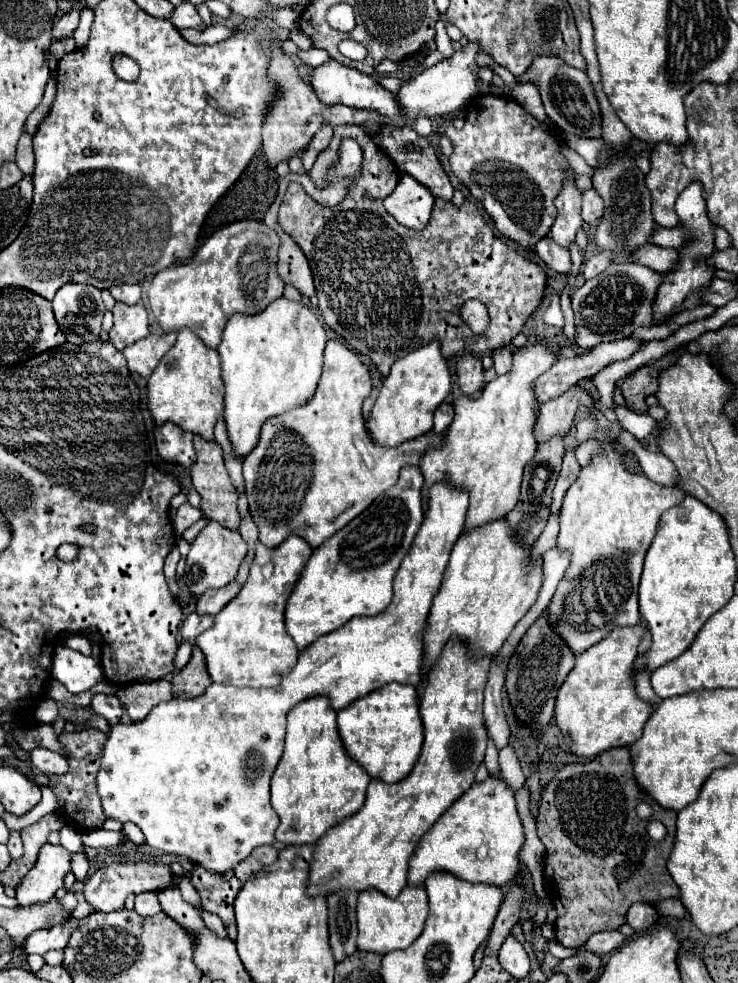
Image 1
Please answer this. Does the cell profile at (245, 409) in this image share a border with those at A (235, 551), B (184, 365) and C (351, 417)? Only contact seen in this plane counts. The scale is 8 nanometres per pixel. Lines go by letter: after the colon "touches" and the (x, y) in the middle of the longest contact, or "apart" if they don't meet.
A: apart
B: touches (221, 379)
C: touches (296, 407)

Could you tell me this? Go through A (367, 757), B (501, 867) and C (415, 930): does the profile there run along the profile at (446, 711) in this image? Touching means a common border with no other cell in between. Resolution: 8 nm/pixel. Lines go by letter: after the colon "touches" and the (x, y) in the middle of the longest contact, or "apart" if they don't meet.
A: touches (417, 758)
B: touches (429, 828)
C: touches (383, 893)

